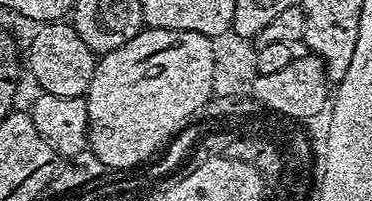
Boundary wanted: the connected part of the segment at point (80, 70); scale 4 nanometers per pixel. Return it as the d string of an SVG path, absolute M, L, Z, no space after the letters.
M69 22L41 24L34 29L35 37L31 40L27 52L25 48L25 68L31 71L31 76L40 85L42 91L57 94L61 98L86 97L89 82L95 73L97 63L96 53L81 42L81 34Z

